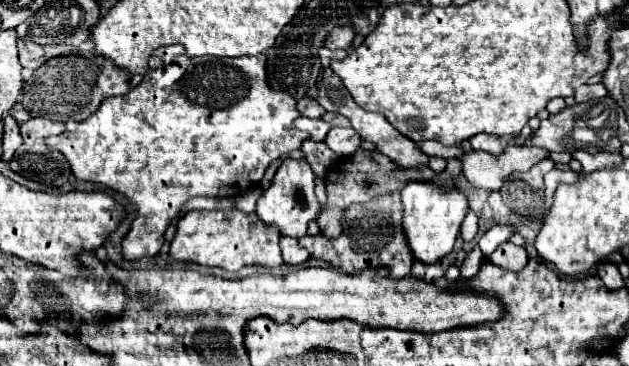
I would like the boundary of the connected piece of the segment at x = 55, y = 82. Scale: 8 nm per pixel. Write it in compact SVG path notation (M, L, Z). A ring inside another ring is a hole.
M71 52L69 56L55 56L55 60L47 60L47 64L39 66L31 80L23 84L21 104L31 116L43 116L57 122L67 120L87 120L97 112L99 104L109 96L121 96L131 90L131 76L123 72L123 68L115 68L105 56L99 52Z

